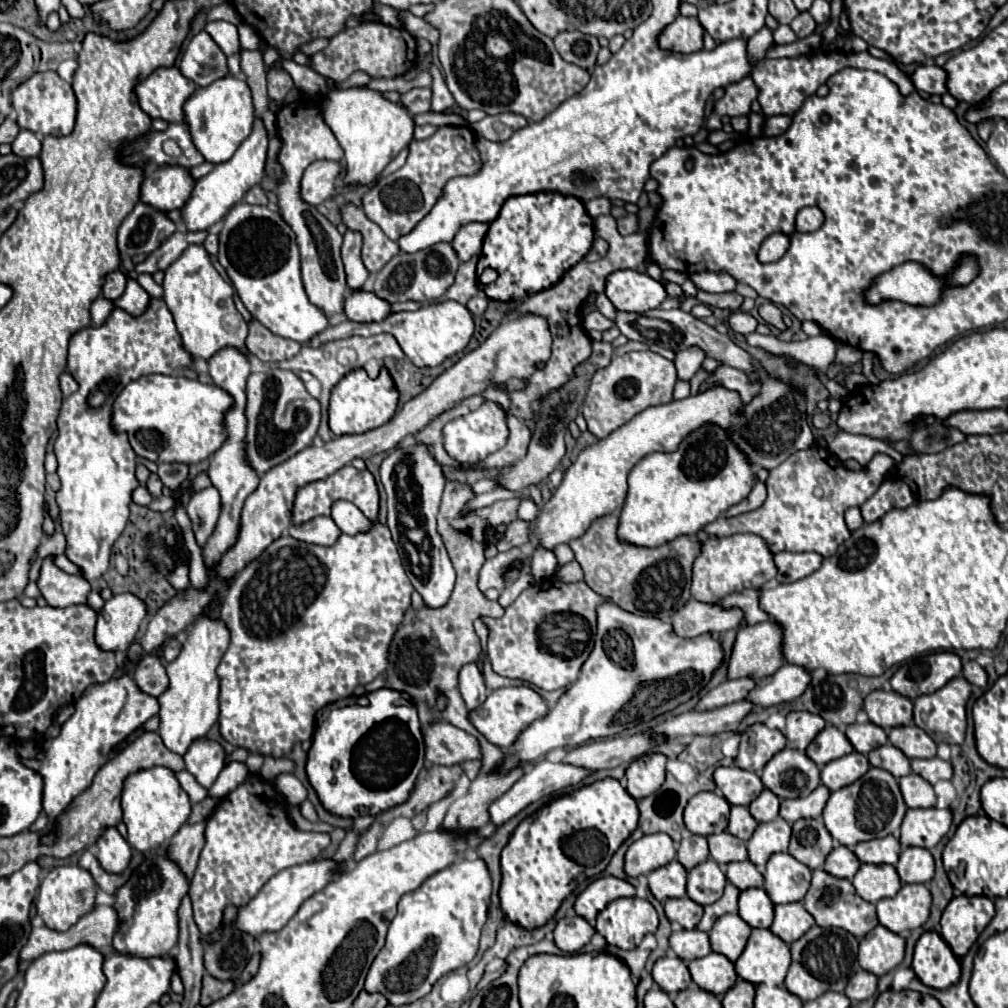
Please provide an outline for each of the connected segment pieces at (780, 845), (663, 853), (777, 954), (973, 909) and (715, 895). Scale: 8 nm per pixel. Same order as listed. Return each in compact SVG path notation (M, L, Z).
M774 818L770 822L758 824L756 832L748 840L748 858L760 870L766 866L768 858L776 852L788 852L792 828L784 818Z
M656 832L656 834L642 836L628 848L624 870L628 876L636 878L640 874L648 874L672 862L674 858L676 858L676 848L672 838L664 832Z
M754 928L742 956L736 960L736 972L752 984L782 986L790 962L790 948L782 938L766 928Z
M956 896L946 906L940 920L940 934L950 950L962 958L978 940L980 932L994 916L994 904L986 896Z
M708 858L706 862L698 864L694 870L688 872L686 892L694 902L702 906L716 902L722 896L724 886L726 886L726 876L712 858Z

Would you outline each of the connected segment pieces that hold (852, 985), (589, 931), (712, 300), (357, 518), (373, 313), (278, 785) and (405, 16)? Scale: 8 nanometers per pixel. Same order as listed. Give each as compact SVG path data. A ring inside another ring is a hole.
M860 970L858 974L854 974L854 978L850 978L844 994L852 1002L860 1002L860 1000L866 1000L872 994L876 994L876 988L878 988L878 976L868 970Z
M580 916L562 918L554 928L554 942L564 952L578 952L582 946L590 942L596 930Z
M698 292L696 298L706 304L706 306L714 306L714 308L728 308L728 310L738 310L744 302L744 298L738 292L728 292L728 294L708 294L708 292Z
M338 500L332 506L332 520L344 534L350 534L350 536L358 532L366 532L370 528L370 520L352 502L346 502L346 500Z
M352 292L344 302L344 314L354 322L382 322L390 314L390 304L372 292Z
M278 774L270 782L286 798L286 802L292 806L298 806L306 798L306 788L302 786L302 782L298 778L292 778L292 774Z
M400 12L400 18L406 22L406 30L408 30L414 38L426 38L426 40L430 40L432 44L438 42L438 36L440 36L438 28L434 28L434 26L428 24L426 20L416 18L416 16L412 16L410 12Z

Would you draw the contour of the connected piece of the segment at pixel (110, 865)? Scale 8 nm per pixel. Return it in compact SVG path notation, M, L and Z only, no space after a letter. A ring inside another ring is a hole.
M110 826L110 830L104 830L100 834L96 848L98 848L96 858L106 872L120 874L130 862L130 848L128 848L126 840L120 836L120 832L112 826Z

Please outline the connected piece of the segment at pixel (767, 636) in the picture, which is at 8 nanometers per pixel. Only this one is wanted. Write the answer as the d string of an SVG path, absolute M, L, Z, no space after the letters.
M774 620L738 630L728 664L728 678L750 676L754 680L774 674L786 660L782 654L784 630Z

